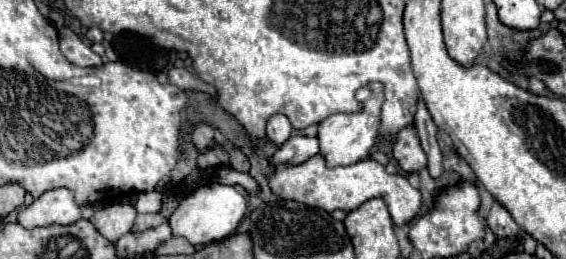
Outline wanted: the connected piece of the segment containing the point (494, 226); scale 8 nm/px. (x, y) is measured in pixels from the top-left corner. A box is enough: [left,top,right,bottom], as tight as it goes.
[486,201,518,237]

